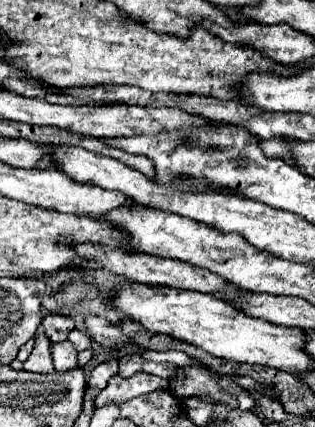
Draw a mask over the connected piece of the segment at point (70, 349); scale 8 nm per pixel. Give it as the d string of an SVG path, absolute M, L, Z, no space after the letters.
M69 341L53 343L51 345L51 355L53 355L55 371L67 371L71 367L77 367L77 351Z

